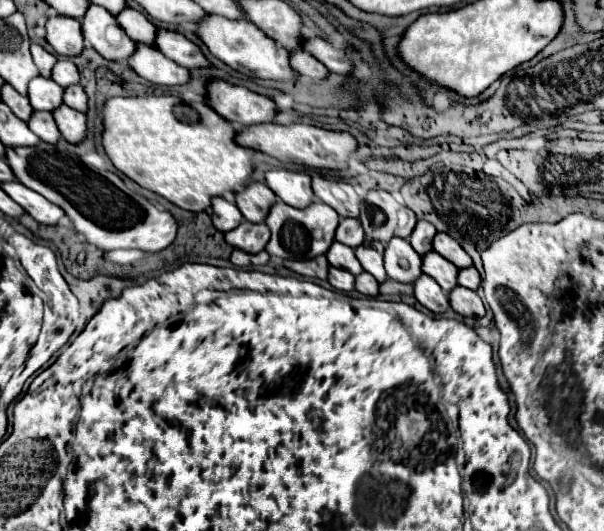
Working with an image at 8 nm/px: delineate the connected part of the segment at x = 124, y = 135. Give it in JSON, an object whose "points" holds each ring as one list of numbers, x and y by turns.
{"points":[[162,95,162,97,110,97,104,103,104,133,102,133,102,147,106,155,110,157,112,165,124,173,128,179,132,179,136,185,164,197,166,201,174,203,180,209,200,213,210,207,210,199,218,197,226,191,242,191,246,187,248,175,252,175,252,161,250,157,256,155,256,151,240,147,234,143,236,129,224,121,218,113,214,113,210,107,202,105,200,121,198,123,180,123,174,113,174,97]]}

